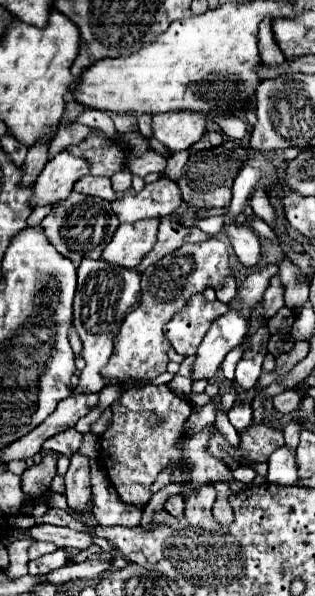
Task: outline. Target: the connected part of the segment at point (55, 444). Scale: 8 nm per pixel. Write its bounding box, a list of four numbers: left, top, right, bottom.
[43,428,81,456]

